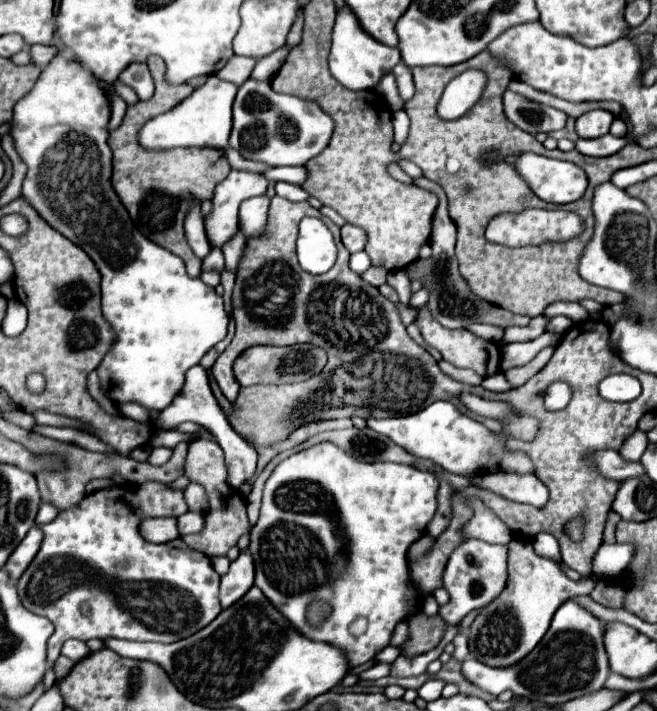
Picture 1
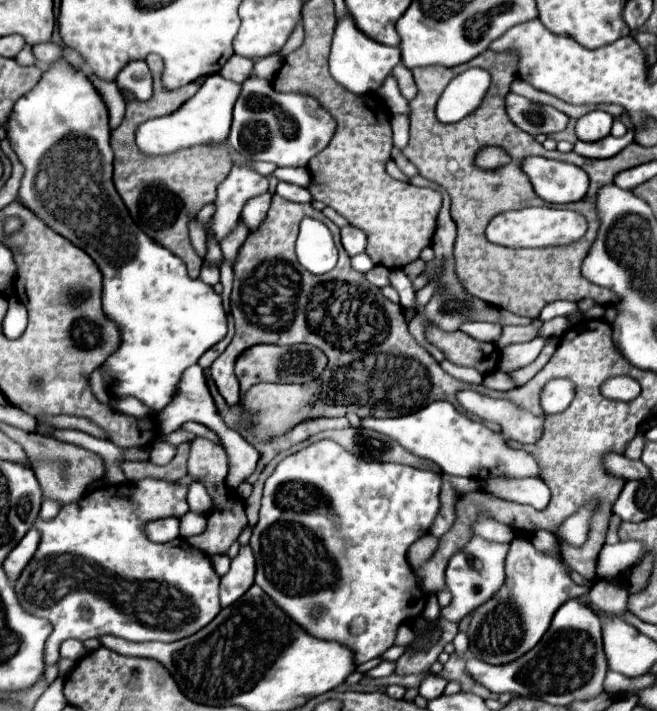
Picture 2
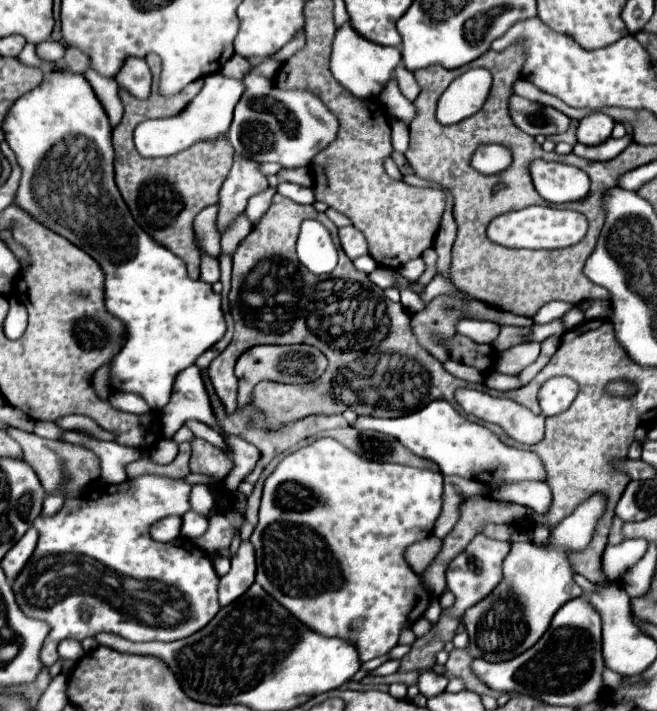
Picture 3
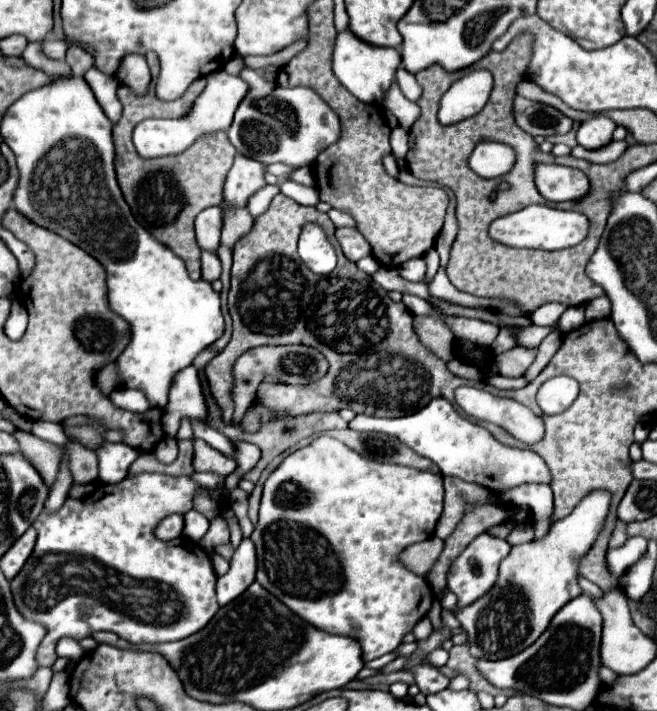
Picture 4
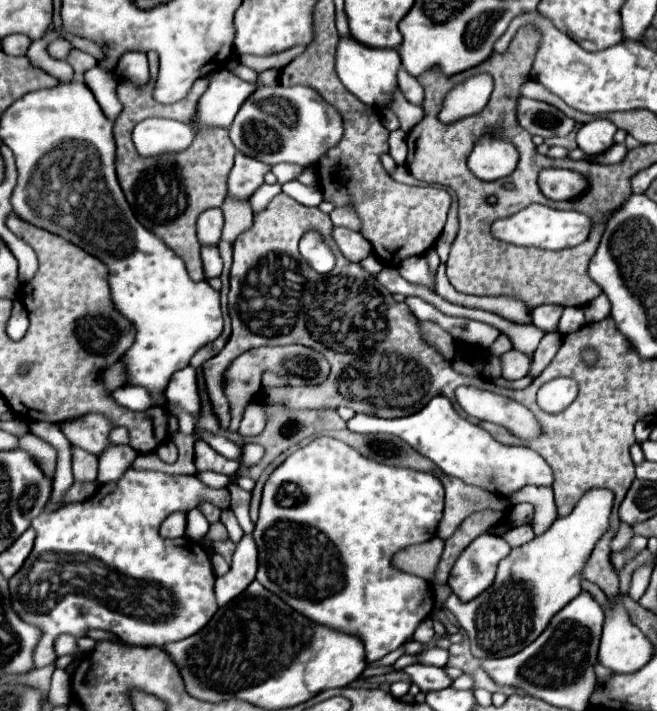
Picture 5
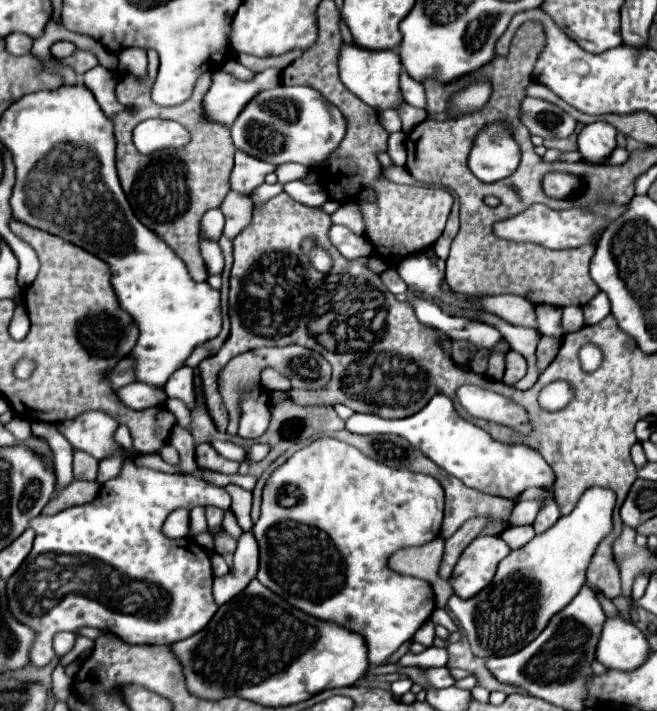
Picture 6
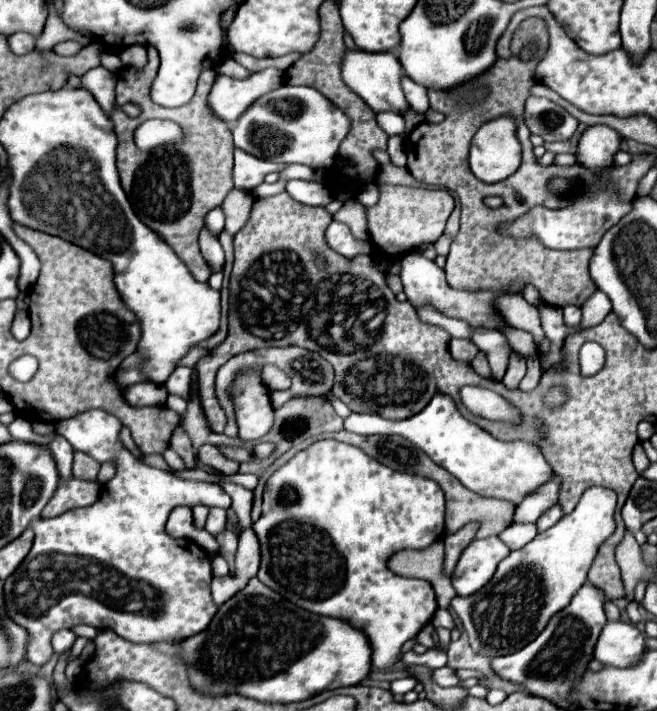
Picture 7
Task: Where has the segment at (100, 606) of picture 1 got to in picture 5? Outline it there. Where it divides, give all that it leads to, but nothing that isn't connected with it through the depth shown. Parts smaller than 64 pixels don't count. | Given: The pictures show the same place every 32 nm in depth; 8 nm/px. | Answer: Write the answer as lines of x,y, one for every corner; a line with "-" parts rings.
128,468
120,480
102,484
86,502
68,502
56,512
36,516
36,520
32,520
32,528
36,530
34,550
24,566
10,578
14,610
22,620
40,626
44,632
34,652
36,666
56,662
54,640
62,634
82,638
88,630
108,630
132,646
162,646
200,632
218,610
214,598
216,576
208,560
210,556
190,538
160,538
158,528
168,514
192,510
202,500
218,508
228,508
230,492
226,488
208,488
196,480
196,476
170,476

